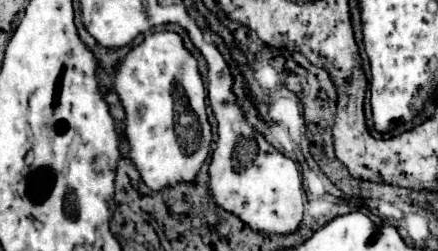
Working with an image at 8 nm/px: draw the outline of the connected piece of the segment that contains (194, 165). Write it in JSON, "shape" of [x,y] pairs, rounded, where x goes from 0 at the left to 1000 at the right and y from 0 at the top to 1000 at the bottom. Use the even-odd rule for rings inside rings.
{"shape":[[[395,124],[345,131],[313,187],[299,187],[276,251],[263,259],[263,371],[285,442],[281,554],[295,578],[290,625],[304,633],[322,713],[349,761],[372,761],[409,729],[445,729],[459,657],[482,602],[482,498],[473,482],[473,363],[454,291],[450,235],[418,179],[418,147]],[[418,363],[418,378],[404,378]],[[409,394],[427,402],[427,434],[450,466],[459,546],[445,578],[418,586],[400,530],[400,450]]]}

